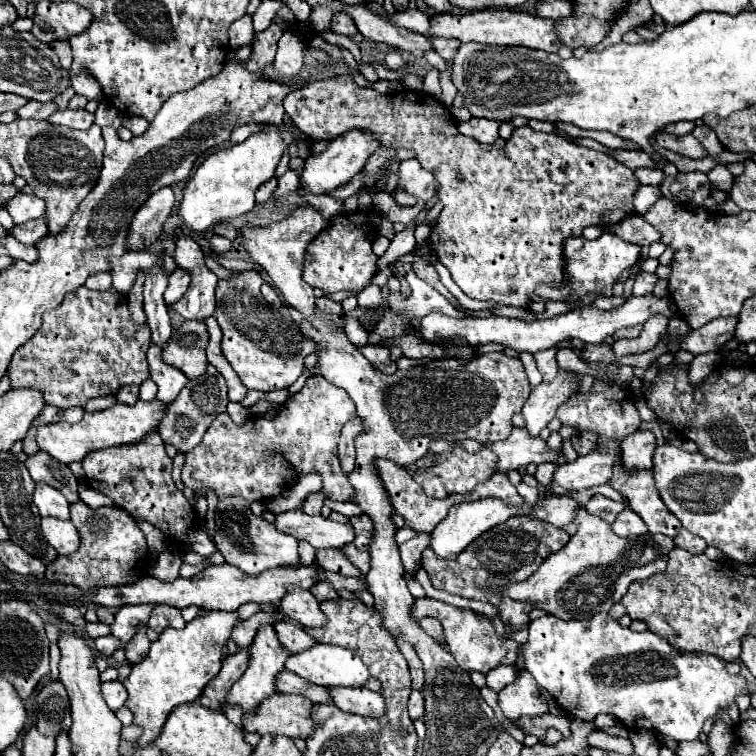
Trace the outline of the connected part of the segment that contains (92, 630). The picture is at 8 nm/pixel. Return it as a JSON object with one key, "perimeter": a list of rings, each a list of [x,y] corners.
{"perimeter":[[[97,621],[97,623],[87,623],[85,631],[87,631],[87,637],[91,637],[91,639],[97,639],[97,637],[101,637],[101,635],[109,635],[109,633],[111,633],[109,625],[105,625],[105,623],[101,623],[101,621]]]}

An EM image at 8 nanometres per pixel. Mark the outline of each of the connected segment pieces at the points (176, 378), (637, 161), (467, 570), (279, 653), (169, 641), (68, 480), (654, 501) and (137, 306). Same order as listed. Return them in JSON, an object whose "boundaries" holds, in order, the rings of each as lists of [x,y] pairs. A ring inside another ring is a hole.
{"boundaries":[[[[151,344],[147,351],[147,361],[151,367],[151,379],[157,383],[157,399],[161,403],[173,403],[179,395],[179,391],[189,383],[185,373],[181,369],[175,369],[167,363],[163,363],[163,348]]],[[[613,151],[613,157],[621,165],[627,165],[629,169],[653,167],[653,161],[651,161],[651,157],[645,151]]],[[[517,515],[501,525],[491,527],[487,533],[477,537],[467,549],[463,549],[461,553],[449,559],[439,559],[433,553],[433,549],[427,547],[421,555],[421,567],[427,571],[435,589],[441,589],[465,599],[491,603],[505,625],[511,625],[513,631],[521,631],[525,625],[531,623],[529,613],[535,609],[535,605],[525,605],[509,597],[495,597],[495,593],[487,593],[487,585],[505,587],[509,583],[525,581],[537,571],[537,567],[551,553],[559,551],[567,541],[569,541],[569,533],[565,529],[557,529],[541,519]]],[[[269,623],[261,625],[257,629],[257,635],[255,635],[253,643],[249,645],[247,671],[243,673],[243,677],[229,691],[227,705],[237,703],[237,705],[243,707],[243,711],[249,711],[249,709],[257,707],[259,701],[263,701],[265,697],[273,695],[275,693],[275,677],[277,677],[279,671],[285,669],[285,657],[289,657],[289,653],[285,653],[285,649],[281,649],[281,645],[277,645],[277,635],[273,633],[273,625],[269,625]]],[[[209,611],[199,613],[185,629],[163,629],[157,641],[151,643],[147,657],[133,665],[131,675],[123,681],[129,691],[129,699],[125,707],[133,713],[133,725],[143,729],[137,745],[147,747],[159,737],[169,713],[183,703],[193,703],[203,687],[219,673],[223,647],[231,637],[233,627],[237,625],[237,613],[225,611]]],[[[39,451],[35,455],[29,455],[25,459],[25,467],[29,471],[29,475],[33,477],[33,481],[43,481],[49,483],[51,487],[59,489],[71,503],[79,501],[77,495],[77,479],[71,473],[71,469],[63,463],[59,463],[57,459],[53,459],[49,453]]],[[[617,465],[609,485],[629,501],[629,507],[645,521],[651,533],[675,537],[675,533],[681,531],[677,517],[673,517],[673,513],[669,513],[669,509],[665,509],[665,503],[657,497],[657,487],[653,485],[651,471],[627,473],[623,465]]],[[[141,269],[137,273],[137,279],[127,295],[127,301],[129,301],[129,309],[131,309],[131,317],[137,321],[137,323],[143,323],[145,321],[145,313],[143,313],[143,281],[145,281],[145,271]]]]}

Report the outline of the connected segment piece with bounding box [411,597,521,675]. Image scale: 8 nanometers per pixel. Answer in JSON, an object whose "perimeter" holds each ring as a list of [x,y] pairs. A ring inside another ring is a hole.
{"perimeter":[[[425,597],[425,599],[417,599],[411,605],[411,617],[415,621],[421,621],[423,617],[435,617],[443,625],[445,641],[447,641],[451,655],[455,657],[457,665],[465,671],[479,671],[479,673],[487,675],[495,667],[517,663],[517,649],[521,645],[517,641],[509,641],[509,639],[497,635],[493,623],[489,619],[485,619],[483,615],[477,615],[469,609],[459,609],[459,607],[453,607],[453,605]]]}

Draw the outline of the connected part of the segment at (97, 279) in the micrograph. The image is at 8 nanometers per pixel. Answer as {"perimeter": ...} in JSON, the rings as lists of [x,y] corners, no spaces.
{"perimeter":[[[95,273],[95,275],[91,275],[91,277],[85,281],[85,287],[105,291],[105,289],[111,287],[111,275],[109,275],[109,273]]]}

